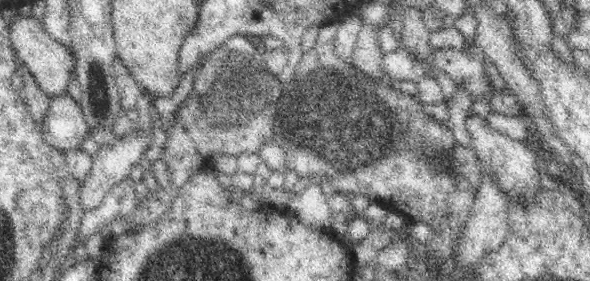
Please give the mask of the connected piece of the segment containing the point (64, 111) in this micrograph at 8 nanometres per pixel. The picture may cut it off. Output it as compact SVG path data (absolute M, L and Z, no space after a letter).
M62 92L52 97L50 109L42 123L42 138L47 144L61 152L82 149L89 135L85 119L76 100Z

